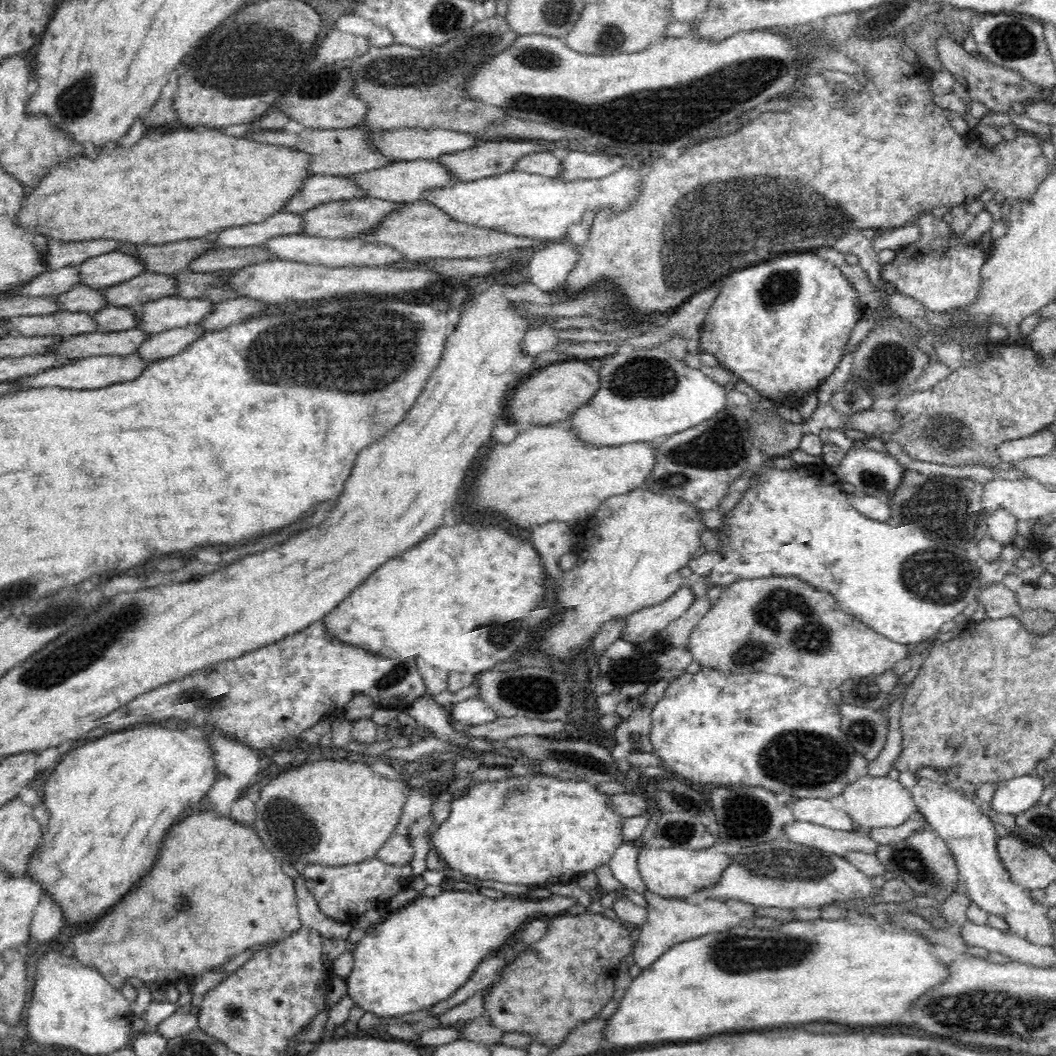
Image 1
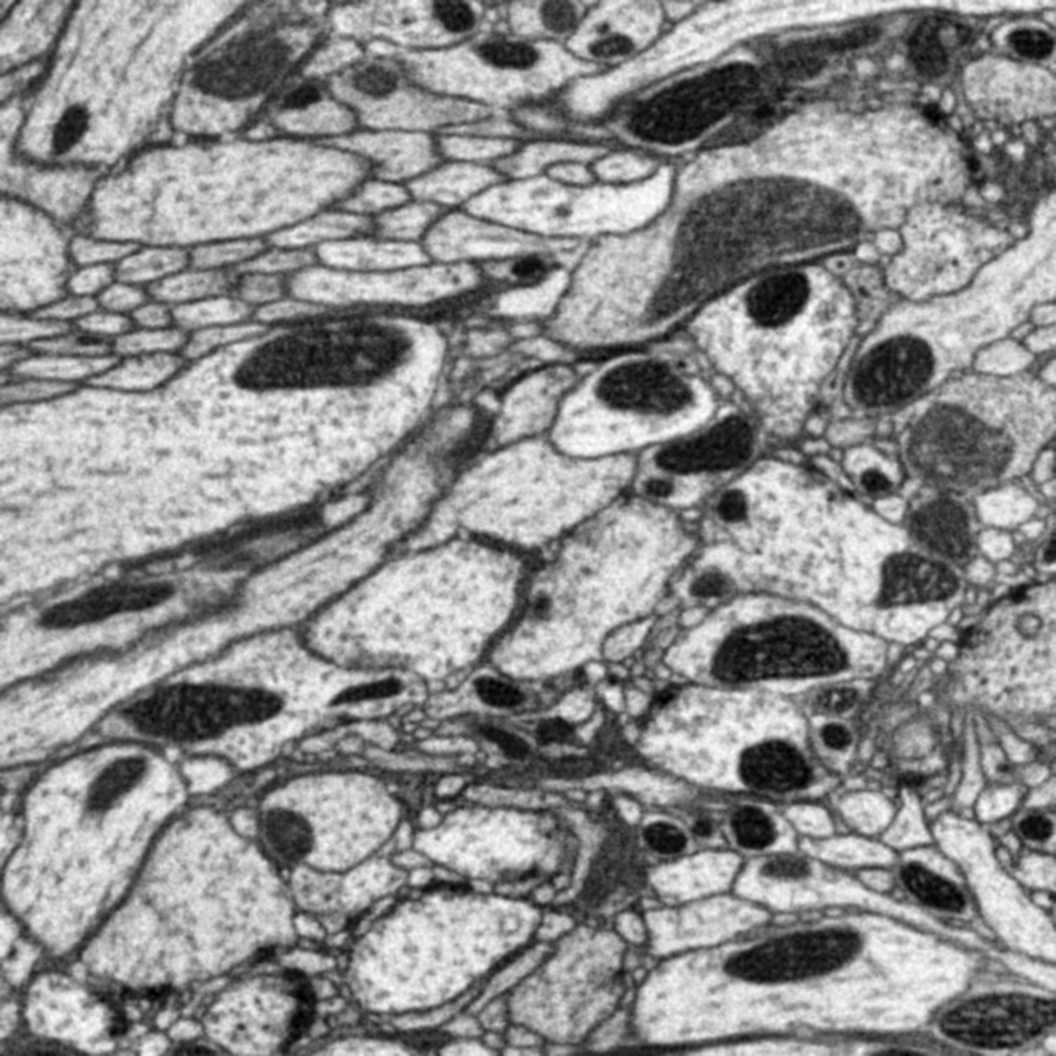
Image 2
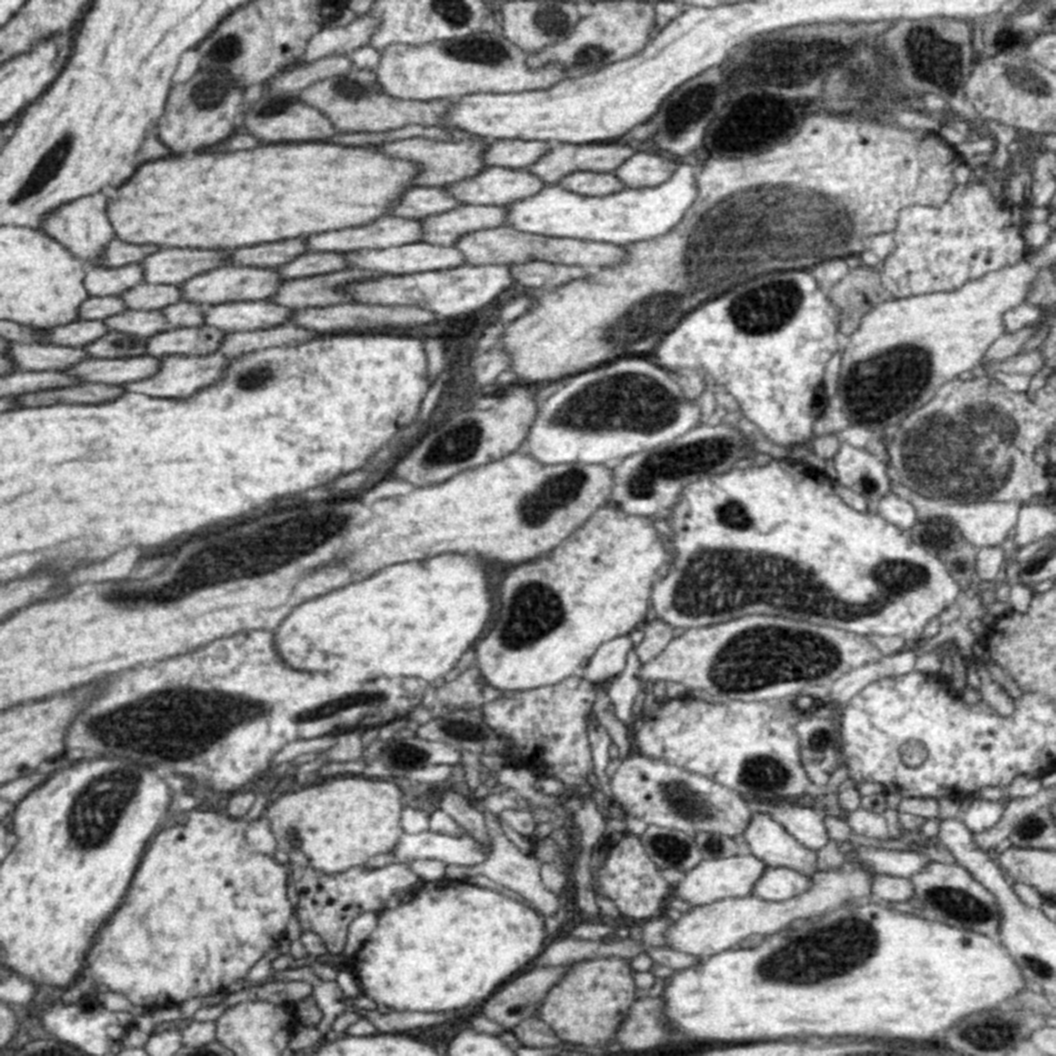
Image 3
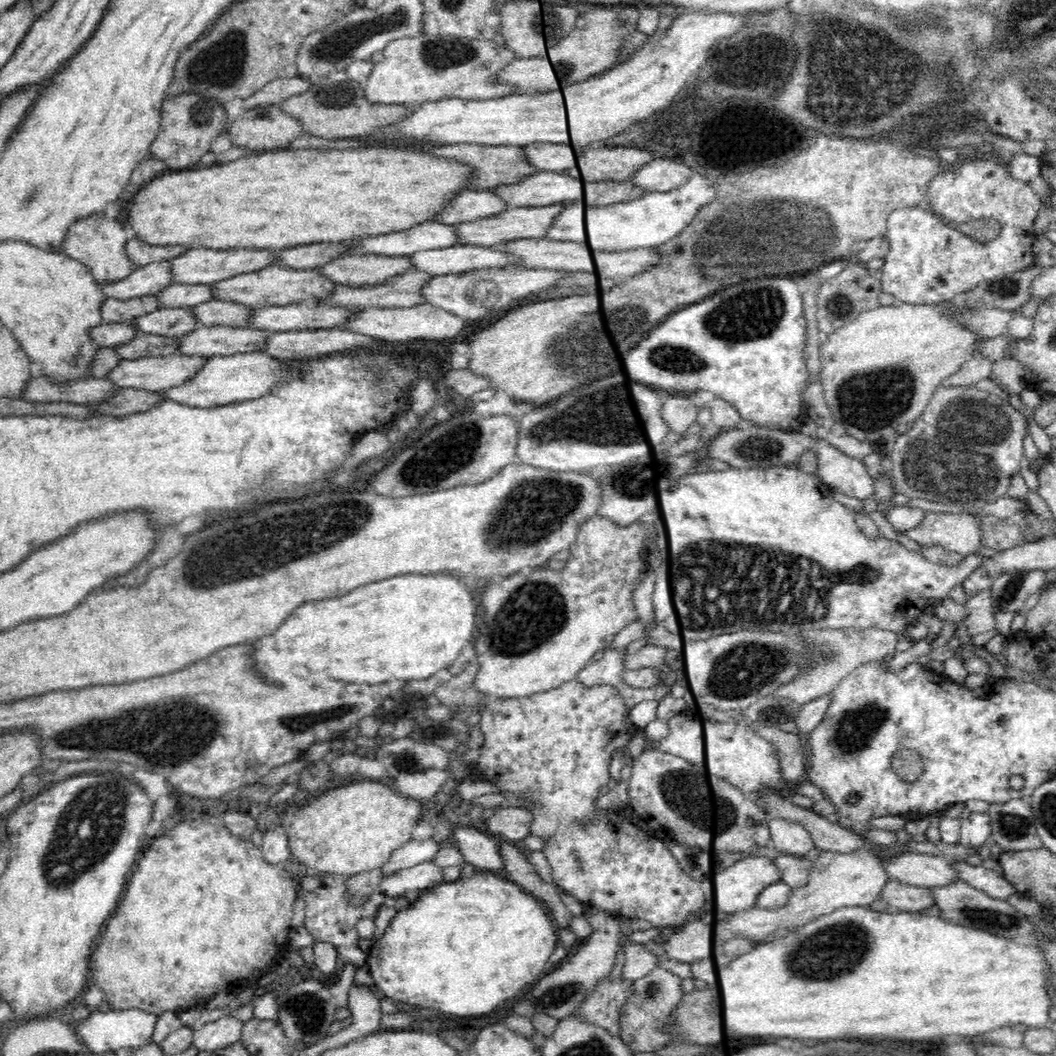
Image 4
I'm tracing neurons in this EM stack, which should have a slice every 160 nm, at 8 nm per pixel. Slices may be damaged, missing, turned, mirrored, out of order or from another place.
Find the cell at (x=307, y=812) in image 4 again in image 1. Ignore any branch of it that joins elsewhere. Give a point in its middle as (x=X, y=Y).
(x=360, y=810)

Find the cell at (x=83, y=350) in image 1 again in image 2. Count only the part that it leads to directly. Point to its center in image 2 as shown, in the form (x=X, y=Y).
(x=161, y=340)

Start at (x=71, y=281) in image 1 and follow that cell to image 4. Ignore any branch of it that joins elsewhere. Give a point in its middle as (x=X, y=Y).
(x=149, y=280)

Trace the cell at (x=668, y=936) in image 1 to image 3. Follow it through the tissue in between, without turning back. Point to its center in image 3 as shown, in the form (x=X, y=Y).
(x=713, y=929)

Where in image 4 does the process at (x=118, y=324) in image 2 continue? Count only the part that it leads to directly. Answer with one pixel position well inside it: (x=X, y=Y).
(x=167, y=321)

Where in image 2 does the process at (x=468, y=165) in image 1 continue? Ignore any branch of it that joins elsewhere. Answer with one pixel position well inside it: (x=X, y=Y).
(x=532, y=162)

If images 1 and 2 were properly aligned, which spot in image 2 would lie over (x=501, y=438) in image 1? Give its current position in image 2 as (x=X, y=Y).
(x=510, y=436)

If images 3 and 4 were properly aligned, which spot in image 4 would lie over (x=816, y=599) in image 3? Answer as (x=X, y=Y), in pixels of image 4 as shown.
(x=810, y=600)

